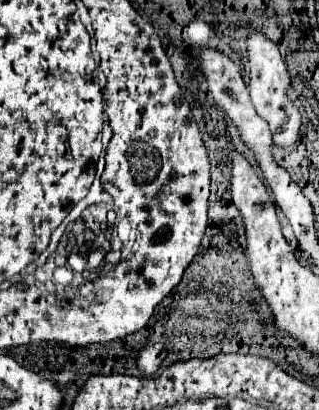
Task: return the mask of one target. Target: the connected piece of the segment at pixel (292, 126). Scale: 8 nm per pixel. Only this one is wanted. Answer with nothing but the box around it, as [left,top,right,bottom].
[246,34,300,146]

